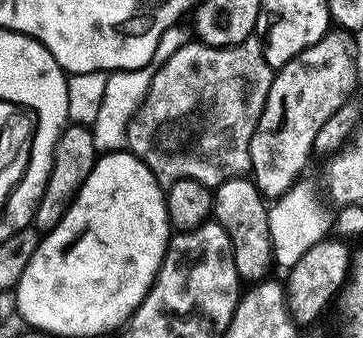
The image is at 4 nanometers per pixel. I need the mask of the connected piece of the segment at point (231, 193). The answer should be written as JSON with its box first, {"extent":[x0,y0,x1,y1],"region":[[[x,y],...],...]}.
{"extent":[214,177,274,285],"region":[[[241,177],[238,179],[227,179],[214,191],[214,219],[215,222],[226,229],[230,237],[230,245],[234,249],[234,265],[238,269],[241,280],[245,284],[255,285],[269,278],[268,270],[273,270],[274,258],[272,256],[272,241],[270,239],[270,225],[268,224],[268,207],[266,200],[256,188],[251,178]]]}

